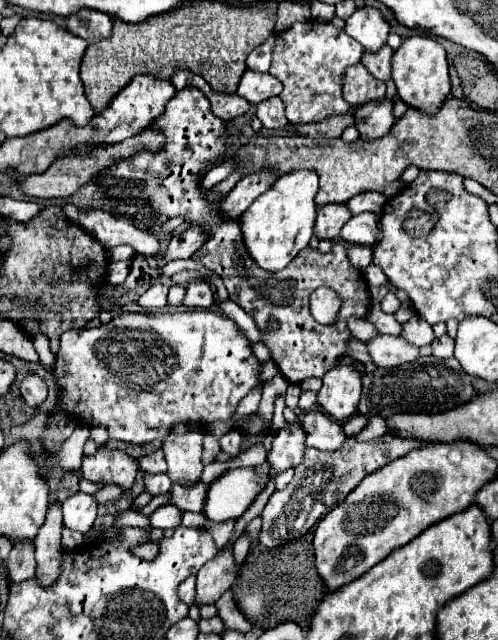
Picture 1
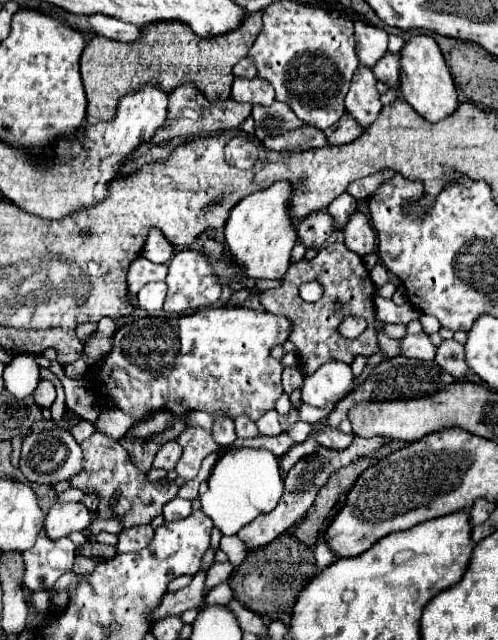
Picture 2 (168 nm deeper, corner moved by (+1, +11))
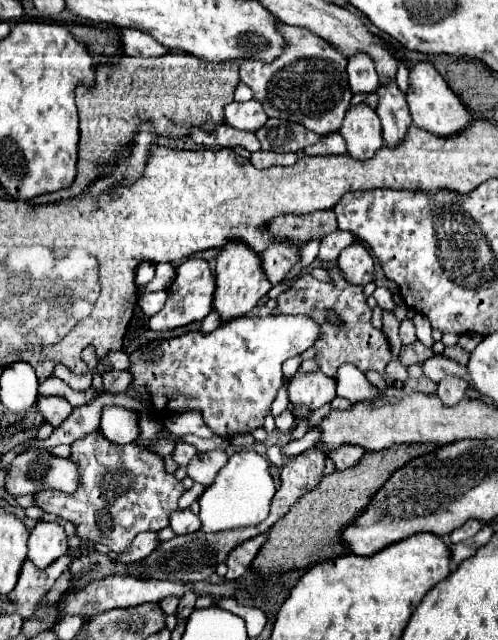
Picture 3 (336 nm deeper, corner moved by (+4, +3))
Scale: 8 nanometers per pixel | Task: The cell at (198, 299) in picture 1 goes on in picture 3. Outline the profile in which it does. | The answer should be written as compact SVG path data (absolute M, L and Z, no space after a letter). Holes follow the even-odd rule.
M187 258L183 264L175 268L175 280L167 290L167 302L165 306L149 318L151 330L171 330L177 326L187 326L191 322L203 320L213 310L213 298L215 298L215 276L203 258Z

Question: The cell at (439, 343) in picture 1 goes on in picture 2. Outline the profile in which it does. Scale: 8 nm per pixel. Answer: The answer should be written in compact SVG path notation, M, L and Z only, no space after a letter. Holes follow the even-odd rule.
M444 340L440 346L438 346L438 354L436 354L436 364L452 374L456 380L464 378L466 376L466 362L464 362L464 346L458 344L456 340Z

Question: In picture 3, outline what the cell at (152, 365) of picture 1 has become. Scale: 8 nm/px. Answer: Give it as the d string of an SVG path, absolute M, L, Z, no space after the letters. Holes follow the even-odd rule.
M241 316L223 322L211 334L201 334L199 330L187 332L183 336L167 338L167 340L153 340L145 346L137 348L129 354L129 368L131 374L131 388L147 388L149 404L155 412L171 416L175 412L197 410L203 414L205 424L221 438L229 438L233 434L249 434L255 428L263 426L265 416L271 412L271 402L275 400L277 390L283 384L281 364L311 348L311 344L319 336L319 326L315 320L307 316Z

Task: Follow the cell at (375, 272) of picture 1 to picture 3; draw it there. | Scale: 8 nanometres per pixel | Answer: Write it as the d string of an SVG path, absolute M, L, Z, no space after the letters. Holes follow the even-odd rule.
M377 288L377 290L373 292L373 298L375 298L377 304L379 304L381 308L385 308L385 310L393 310L393 308L395 308L395 302L393 302L391 292L389 292L387 288Z

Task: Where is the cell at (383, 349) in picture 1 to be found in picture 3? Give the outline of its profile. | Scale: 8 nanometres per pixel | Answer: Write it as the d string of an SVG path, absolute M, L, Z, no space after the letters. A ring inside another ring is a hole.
M435 354L435 356L419 362L419 364L421 364L421 370L423 370L423 376L431 378L433 382L439 382L439 380L445 378L447 374L453 374L453 376L459 376L459 378L471 382L469 376L467 376L465 366L459 366L455 360L449 360L449 358L443 356L443 354Z

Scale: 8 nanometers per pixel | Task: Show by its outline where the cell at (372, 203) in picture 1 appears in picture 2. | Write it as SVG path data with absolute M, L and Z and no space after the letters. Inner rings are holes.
M340 194L330 206L328 206L328 214L332 216L332 226L334 226L334 232L342 230L350 216L356 212L356 200L350 196L350 194Z

